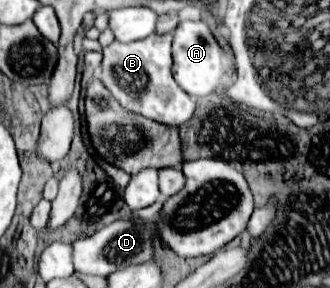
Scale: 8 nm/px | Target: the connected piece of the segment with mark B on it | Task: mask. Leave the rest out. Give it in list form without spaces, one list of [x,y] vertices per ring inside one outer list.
[[[149,35],[147,39],[133,41],[133,43],[121,43],[113,41],[103,49],[103,83],[113,93],[113,97],[123,103],[129,111],[137,111],[139,115],[145,115],[147,119],[167,123],[167,125],[183,125],[187,123],[195,113],[195,99],[185,93],[173,79],[171,67],[171,43],[173,35]]]

